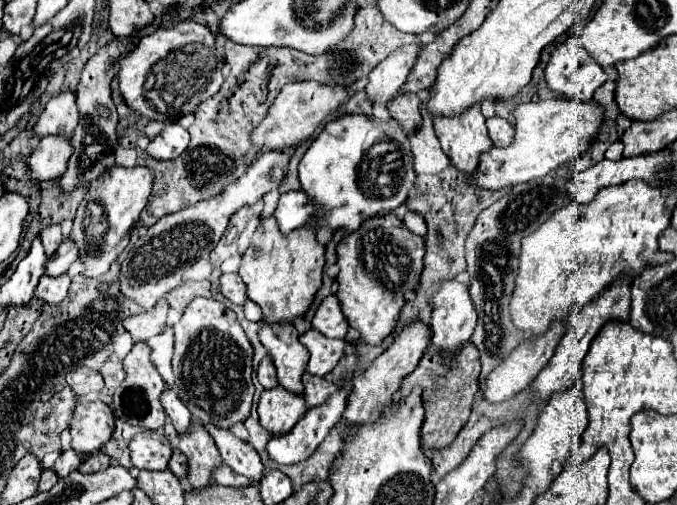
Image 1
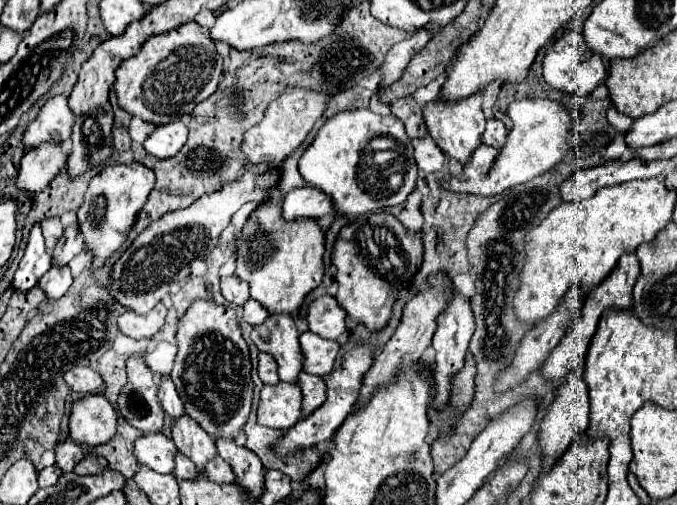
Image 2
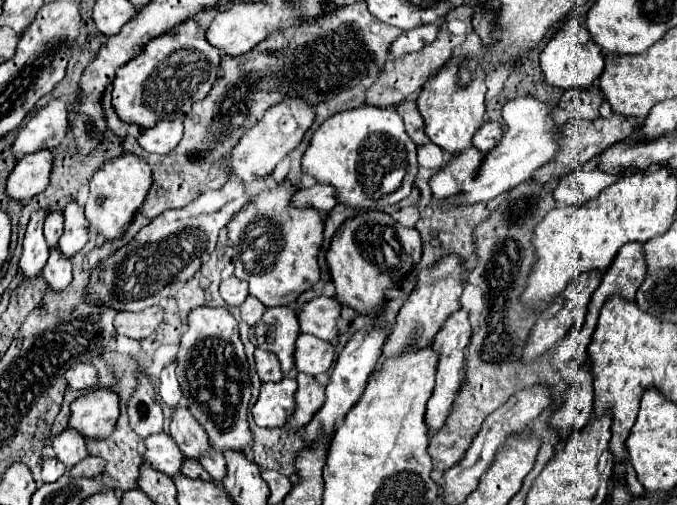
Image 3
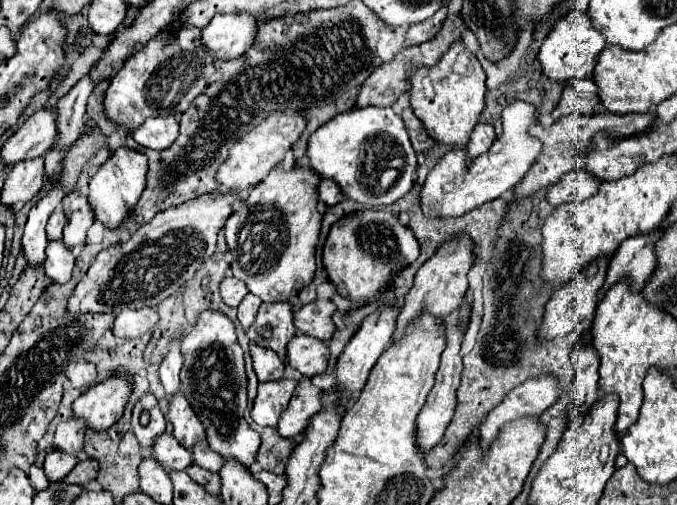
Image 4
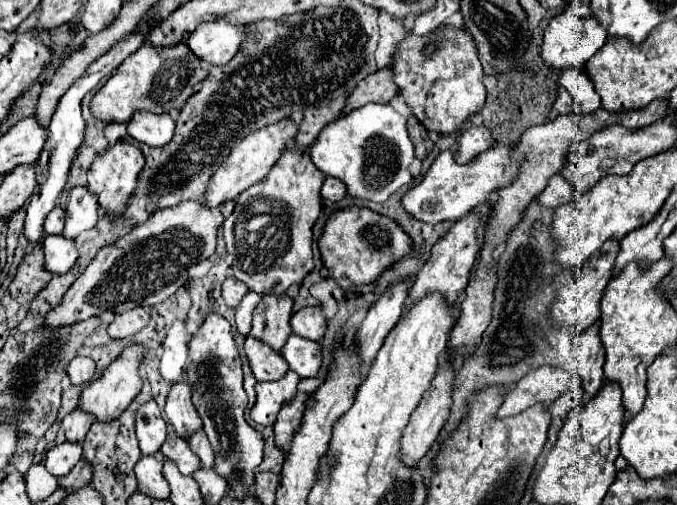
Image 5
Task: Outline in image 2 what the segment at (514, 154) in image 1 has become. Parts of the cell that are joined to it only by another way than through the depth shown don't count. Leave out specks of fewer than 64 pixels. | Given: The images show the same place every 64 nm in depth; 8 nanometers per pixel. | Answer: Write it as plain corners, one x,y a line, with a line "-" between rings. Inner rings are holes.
522,98
522,100
514,100
508,106
506,114
510,116
514,126
508,132
504,148
498,150
498,156
496,156
488,176
466,182
466,186
462,188
464,192
476,194
476,196
502,194
508,188
514,188
518,184
532,180
534,176
548,172
550,168
554,168
554,164
562,162
568,156
568,152
570,152
568,134
572,130
572,122
570,122
568,110
562,104
546,100
546,98
538,98
538,100

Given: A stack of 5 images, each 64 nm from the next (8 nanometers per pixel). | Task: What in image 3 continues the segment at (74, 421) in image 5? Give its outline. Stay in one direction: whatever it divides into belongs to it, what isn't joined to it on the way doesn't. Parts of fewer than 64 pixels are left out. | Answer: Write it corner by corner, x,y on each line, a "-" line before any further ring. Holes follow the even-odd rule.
66,428
58,436
54,436
52,448
54,448
56,458
62,460
68,468
72,468
76,462
80,462
82,458
88,456
84,436
80,432
76,432
74,428

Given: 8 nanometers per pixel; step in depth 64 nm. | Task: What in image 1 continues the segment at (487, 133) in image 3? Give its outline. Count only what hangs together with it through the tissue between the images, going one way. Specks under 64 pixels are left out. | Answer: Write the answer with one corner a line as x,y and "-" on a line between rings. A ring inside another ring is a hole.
498,116
488,118
486,126
488,126
488,136
494,146
506,148
506,144
510,144
510,140
514,136
514,128
504,118
498,118

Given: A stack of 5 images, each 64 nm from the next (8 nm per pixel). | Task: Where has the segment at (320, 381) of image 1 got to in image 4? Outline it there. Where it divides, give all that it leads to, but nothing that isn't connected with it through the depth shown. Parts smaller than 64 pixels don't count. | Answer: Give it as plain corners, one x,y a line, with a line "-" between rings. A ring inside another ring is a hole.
302,378
298,382
288,408
280,416
280,436
294,440
294,436
298,436
308,426
308,416
320,408
320,392
320,388
310,384
310,378

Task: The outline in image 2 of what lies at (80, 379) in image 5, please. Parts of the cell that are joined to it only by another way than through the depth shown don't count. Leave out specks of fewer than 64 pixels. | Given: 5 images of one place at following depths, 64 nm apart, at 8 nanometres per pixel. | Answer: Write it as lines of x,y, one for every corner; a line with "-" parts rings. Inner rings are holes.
76,366
76,368
68,370
64,374
64,380
70,386
70,390
78,392
78,394
92,394
102,384
100,374
88,366

